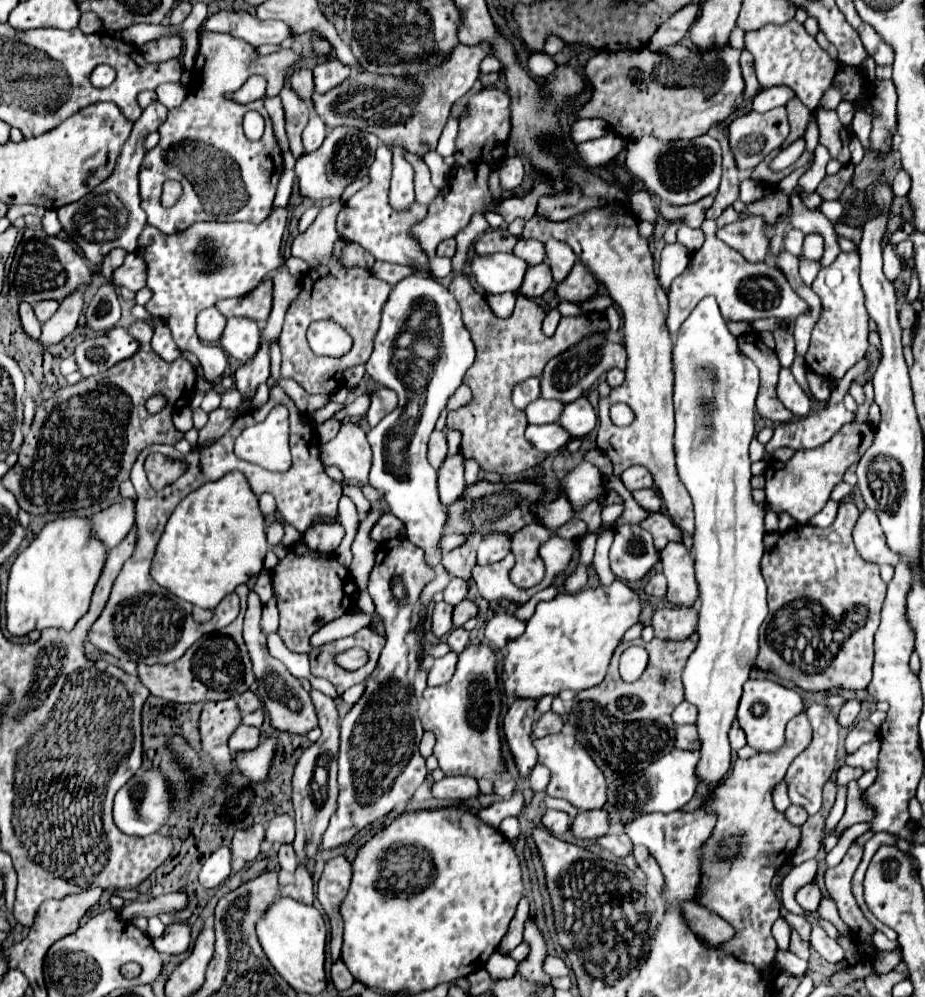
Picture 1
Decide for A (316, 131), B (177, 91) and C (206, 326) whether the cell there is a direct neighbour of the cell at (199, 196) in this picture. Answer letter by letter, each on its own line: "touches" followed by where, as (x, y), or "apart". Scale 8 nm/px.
A: apart
B: touches (183, 101)
C: apart

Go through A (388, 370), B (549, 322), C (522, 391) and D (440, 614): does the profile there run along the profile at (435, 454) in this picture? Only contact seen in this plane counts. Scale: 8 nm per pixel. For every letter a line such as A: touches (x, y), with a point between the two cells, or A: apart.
A: touches (426, 452)
B: apart
C: apart
D: apart

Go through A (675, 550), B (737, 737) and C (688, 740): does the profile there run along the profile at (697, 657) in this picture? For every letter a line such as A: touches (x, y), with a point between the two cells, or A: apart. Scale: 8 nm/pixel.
A: touches (695, 577)
B: touches (728, 736)
C: touches (698, 736)

